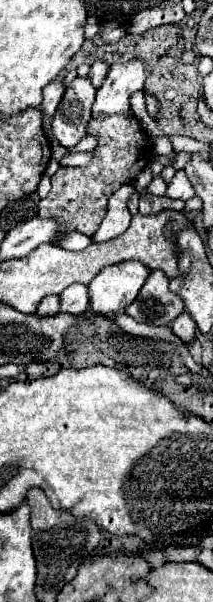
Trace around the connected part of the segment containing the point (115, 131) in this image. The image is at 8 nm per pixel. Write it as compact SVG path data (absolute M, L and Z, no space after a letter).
M100 116L98 120L92 120L88 124L88 134L98 136L98 146L94 150L92 162L82 168L60 166L52 176L50 194L38 204L38 216L54 218L62 232L76 230L92 236L108 212L110 196L122 184L136 180L136 176L150 164L154 150L150 144L150 136L146 136L138 120L130 120L128 116Z

